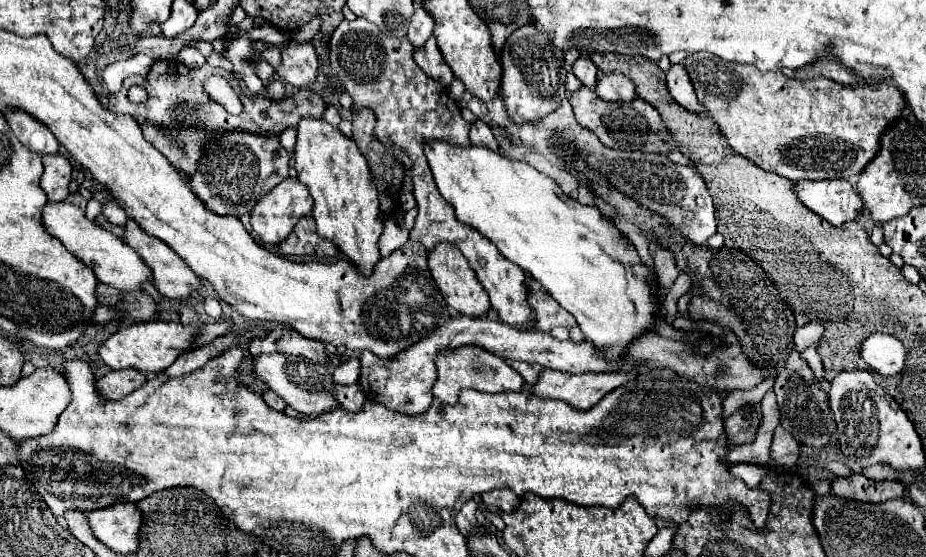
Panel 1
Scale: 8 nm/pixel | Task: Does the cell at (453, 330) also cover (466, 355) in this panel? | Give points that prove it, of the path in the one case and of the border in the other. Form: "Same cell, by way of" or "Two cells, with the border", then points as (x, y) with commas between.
Two cells, with the border (436, 357), (438, 355), (449, 355), (457, 350), (457, 348), (466, 345), (484, 348), (494, 355)

